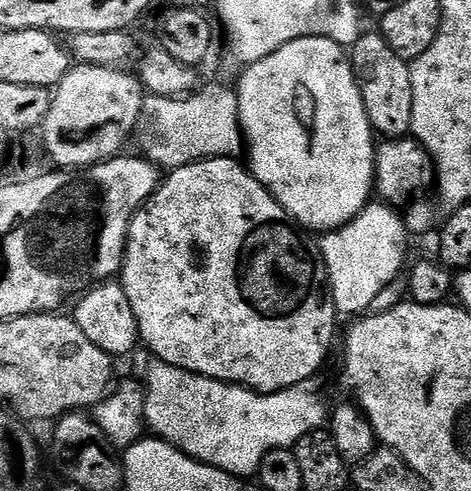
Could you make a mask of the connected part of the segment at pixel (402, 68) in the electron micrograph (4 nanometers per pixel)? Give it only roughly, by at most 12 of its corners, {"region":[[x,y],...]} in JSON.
{"region":[[379,31],[355,37],[350,63],[372,123],[388,140],[412,131],[409,61]]}

